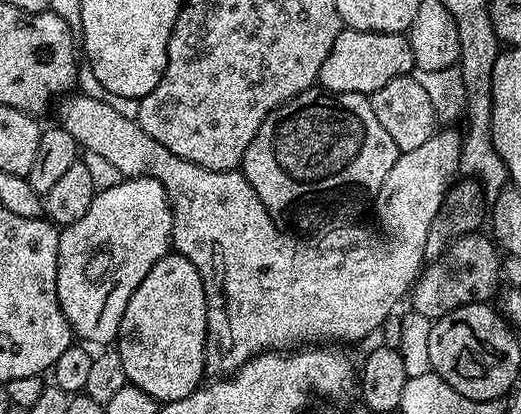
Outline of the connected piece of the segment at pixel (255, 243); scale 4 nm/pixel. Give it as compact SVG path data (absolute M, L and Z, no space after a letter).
M68 94L59 104L59 123L84 152L102 154L106 162L120 171L121 177L152 176L162 182L172 208L171 247L175 255L194 262L202 278L208 303L208 341L204 347L204 359L207 371L216 378L237 372L259 352L287 349L288 343L296 344L292 346L316 346L321 342L360 340L370 335L395 310L396 303L409 295L416 277L425 267L424 251L430 222L434 222L434 214L438 214L442 198L460 172L461 133L452 132L456 130L433 132L422 146L401 152L394 166L390 166L390 174L386 174L382 186L375 189L374 195L380 199L380 216L384 216L384 224L388 224L390 239L360 256L345 258L344 252L323 256L322 250L312 250L299 235L280 232L279 226L272 221L275 220L273 213L269 212L262 198L254 194L254 186L250 186L243 171L206 170L194 162L178 158L178 154L170 154L162 142L154 142L139 122L122 117L113 107L96 98Z

